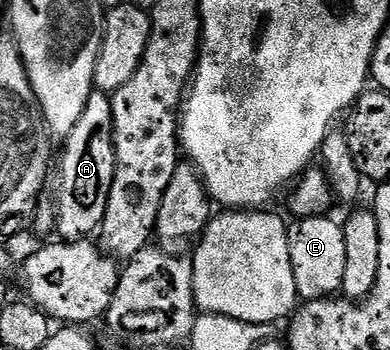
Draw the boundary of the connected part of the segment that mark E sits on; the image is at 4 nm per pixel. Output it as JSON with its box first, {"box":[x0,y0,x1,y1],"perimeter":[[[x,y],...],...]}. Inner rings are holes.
{"box":[287,215,345,301],"perimeter":[[[324,215],[321,217],[300,217],[292,220],[287,227],[287,234],[289,235],[289,263],[293,263],[293,283],[297,283],[297,291],[299,292],[298,300],[305,301],[320,301],[326,297],[336,296],[343,288],[343,280],[345,279],[345,231],[342,224],[337,220],[334,221],[334,216]]]}

